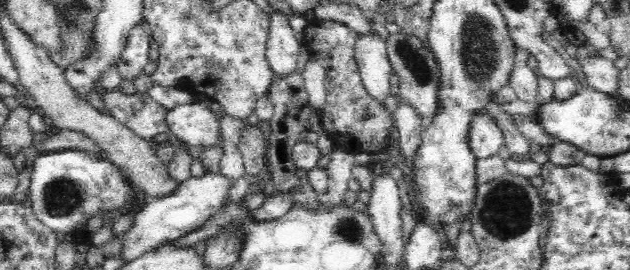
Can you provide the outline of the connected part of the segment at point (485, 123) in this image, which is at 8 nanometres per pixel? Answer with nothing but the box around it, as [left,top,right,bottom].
[468,108,504,160]

